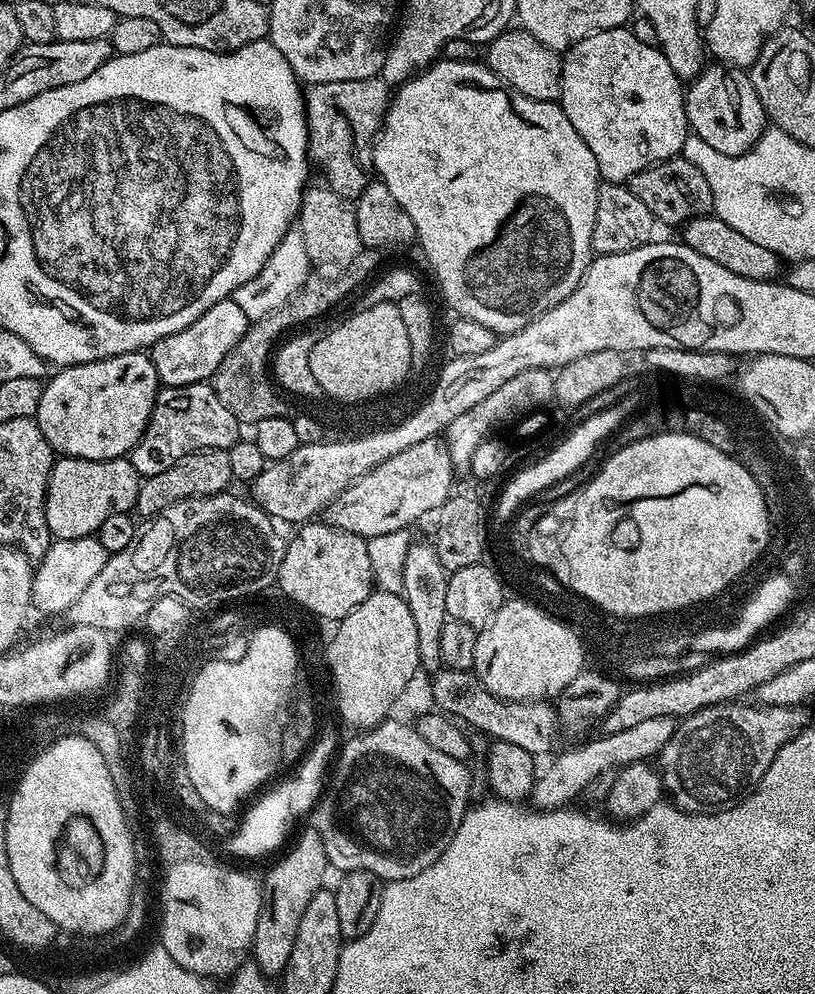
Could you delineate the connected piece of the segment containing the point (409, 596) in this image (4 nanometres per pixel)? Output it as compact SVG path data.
M414 542L406 554L404 567L404 591L402 593L406 606L410 606L410 615L414 617L414 627L418 629L418 654L420 667L428 674L441 671L440 639L442 626L448 621L446 610L446 586L449 573L445 572L442 562L438 562L438 554L431 543Z

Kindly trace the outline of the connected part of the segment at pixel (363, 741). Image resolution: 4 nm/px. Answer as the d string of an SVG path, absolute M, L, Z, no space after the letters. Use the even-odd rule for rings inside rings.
M395 718L386 719L381 724L374 725L373 728L357 731L353 736L356 737L353 740L346 741L344 749L341 752L339 749L338 755L334 760L334 767L327 777L326 787L320 799L316 801L314 809L314 817L316 816L314 830L322 838L322 846L326 846L326 858L329 865L335 871L337 868L337 873L340 874L353 872L354 870L366 870L385 882L401 880L402 878L414 878L414 874L422 874L422 870L426 870L426 866L433 864L446 850L446 846L450 846L450 842L454 838L458 826L464 820L464 815L467 814L470 807L468 799L474 795L472 786L473 773L471 771L468 772L467 767L469 765L465 761L458 758L450 758L446 754L441 754L439 750L433 750L417 734L415 727L411 723L403 724L402 721L395 720Z

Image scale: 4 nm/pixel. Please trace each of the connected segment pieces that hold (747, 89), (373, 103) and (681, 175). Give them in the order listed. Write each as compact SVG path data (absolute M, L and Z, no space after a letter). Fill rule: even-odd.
M719 62L709 63L695 80L687 85L684 109L691 135L702 138L714 150L737 156L749 152L766 127L764 107L750 82L747 71Z
M380 76L350 82L309 84L304 92L304 117L308 119L311 159L315 167L316 164L320 167L320 172L324 175L323 183L348 200L355 201L370 182L370 176L364 173L366 170L369 171L369 161L367 159L352 160L352 144L360 152L367 153L371 149L372 143L376 141L376 136L380 132L380 126L384 122L384 116L388 112L389 103L390 86Z
M683 155L674 156L670 160L663 160L660 164L651 164L649 168L643 168L638 174L634 174L626 182L628 189L650 210L650 214L657 221L664 224L677 224L683 226L688 221L706 216L712 212L712 195L710 185L706 182L706 177L694 162L685 160Z

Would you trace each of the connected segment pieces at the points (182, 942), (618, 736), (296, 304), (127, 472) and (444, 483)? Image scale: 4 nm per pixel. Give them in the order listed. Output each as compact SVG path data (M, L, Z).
M179 861L164 876L164 917L159 943L186 970L209 978L227 978L245 963L254 926L264 901L262 884L248 872L223 868L219 862Z
M675 717L650 718L649 721L643 721L640 725L602 734L600 738L560 754L556 750L533 753L535 786L532 788L531 803L541 811L565 807L573 803L574 798L579 799L587 783L598 778L599 774L657 757L666 742L673 737L677 723Z
M344 276L333 288L305 286L293 294L278 310L266 314L261 320L251 321L238 346L230 350L230 354L222 362L222 366L218 366L216 375L210 381L218 398L222 398L222 406L226 406L226 410L230 410L230 414L234 414L237 418L277 415L281 411L280 400L276 397L277 389L270 375L270 357L277 347L276 339L295 324L304 324L307 320L318 319L331 304L338 303L351 288L356 288L359 284L358 277Z
M65 456L57 459L52 466L44 499L46 526L53 541L95 537L110 514L131 513L136 506L141 479L128 458L87 460Z
M443 439L414 442L410 450L386 458L362 478L358 478L326 509L327 523L362 537L394 534L394 530L411 529L415 520L427 512L435 513L453 495L452 453Z

